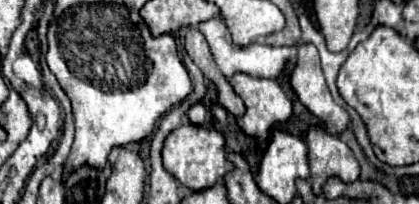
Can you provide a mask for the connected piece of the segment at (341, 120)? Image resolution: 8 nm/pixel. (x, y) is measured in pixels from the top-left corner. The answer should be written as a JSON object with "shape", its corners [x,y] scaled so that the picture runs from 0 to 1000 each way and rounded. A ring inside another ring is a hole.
{"shape":[[[745,211],[711,221],[711,299],[692,368],[692,417],[706,446],[721,515],[773,593],[776,632],[807,662],[826,632],[835,564],[807,505],[797,505],[764,338],[759,250]]]}

